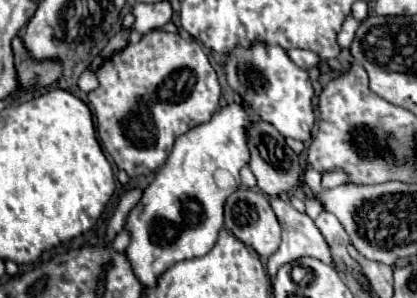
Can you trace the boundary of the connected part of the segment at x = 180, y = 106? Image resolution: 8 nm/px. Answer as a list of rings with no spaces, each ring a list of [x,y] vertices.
[[[166,31],[142,35],[138,43],[128,43],[126,49],[106,59],[98,69],[98,83],[98,89],[88,93],[98,135],[128,177],[142,177],[160,169],[176,137],[210,121],[220,101],[218,77],[202,47]]]

